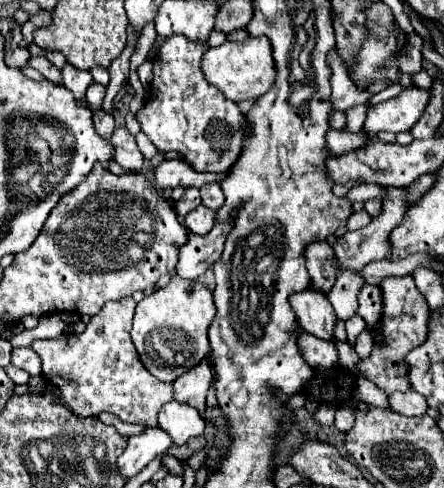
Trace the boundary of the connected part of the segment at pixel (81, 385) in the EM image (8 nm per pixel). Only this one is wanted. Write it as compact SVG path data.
M131 296L121 300L107 302L99 314L91 316L83 334L67 336L61 334L49 340L35 340L33 350L39 354L43 362L43 376L57 386L57 394L61 396L63 404L67 404L79 416L99 416L99 412L111 412L119 416L127 424L141 424L141 426L159 426L157 414L159 410L173 400L173 386L169 382L161 382L155 376L147 374L145 366L139 362L135 354L135 346L131 342L131 320L135 312L135 300Z

